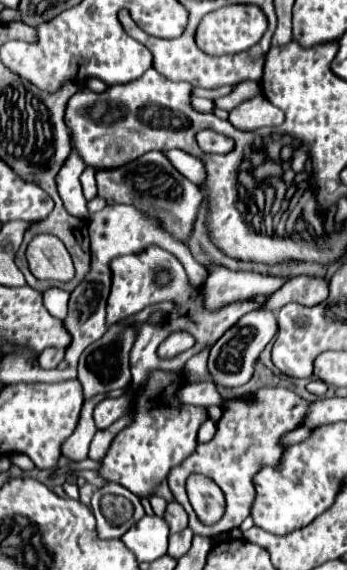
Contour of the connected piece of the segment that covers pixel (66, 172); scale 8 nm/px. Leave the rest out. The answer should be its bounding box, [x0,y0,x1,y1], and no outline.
[57,152,89,218]

